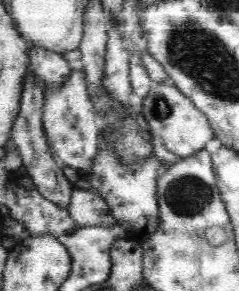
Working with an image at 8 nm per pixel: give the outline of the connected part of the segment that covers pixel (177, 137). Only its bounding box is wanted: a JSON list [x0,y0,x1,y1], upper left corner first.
[142,84,215,159]

